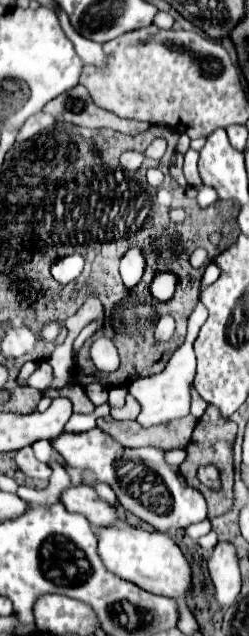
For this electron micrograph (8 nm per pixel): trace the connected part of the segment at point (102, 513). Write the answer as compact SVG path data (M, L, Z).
M91 486L67 488L61 494L61 504L75 514L85 516L91 526L111 526L117 522L117 510L111 504L105 504Z

